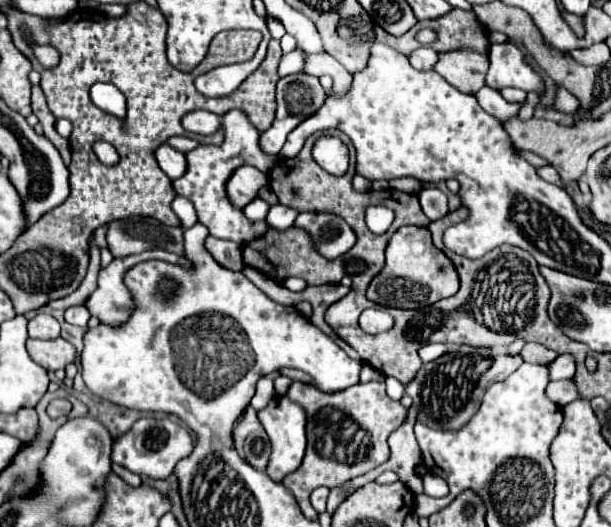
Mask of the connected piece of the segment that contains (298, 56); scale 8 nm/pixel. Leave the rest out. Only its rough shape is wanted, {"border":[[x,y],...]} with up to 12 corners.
{"border":[[301,49],[285,53],[279,63],[279,75],[301,71]]}

